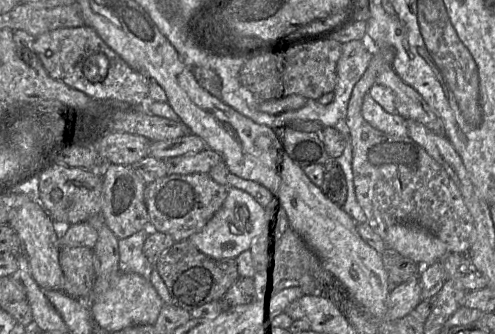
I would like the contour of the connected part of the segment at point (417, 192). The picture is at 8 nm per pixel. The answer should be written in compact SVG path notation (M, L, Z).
M373 49L373 57L362 78L355 85L348 103L347 125L350 129L354 173L355 192L360 206L363 208L369 226L385 241L389 227L409 222L417 224L442 240L449 253L467 254L473 241L474 222L455 183L446 171L418 143L409 136L391 136L373 128L362 115L362 104L365 95L376 83L377 77L384 68L392 68L392 50Z

